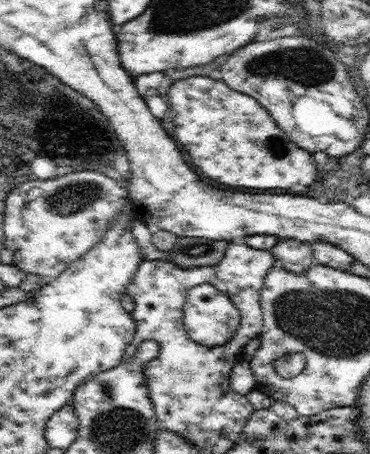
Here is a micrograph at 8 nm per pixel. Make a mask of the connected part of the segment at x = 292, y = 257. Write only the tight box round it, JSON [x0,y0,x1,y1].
[271,238,314,275]

